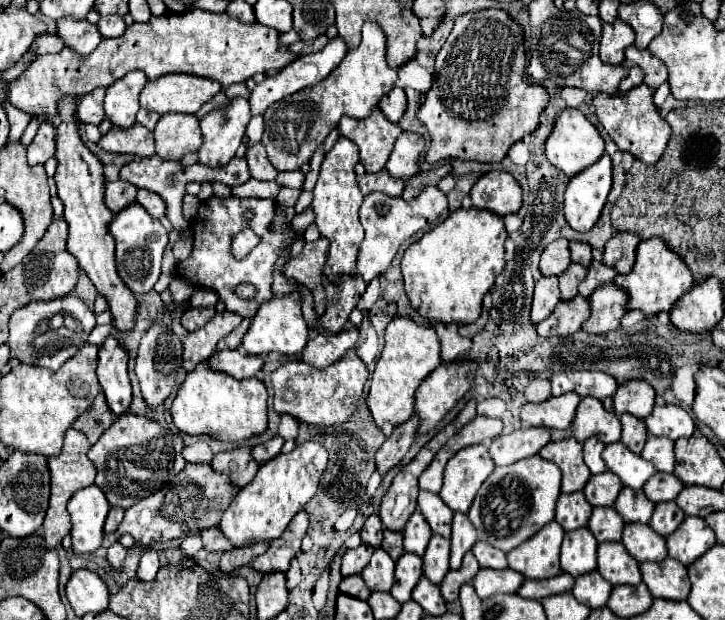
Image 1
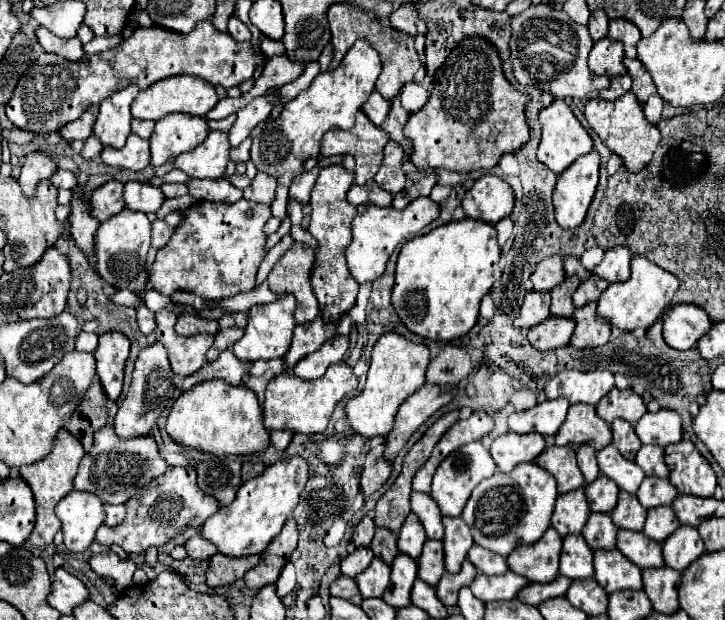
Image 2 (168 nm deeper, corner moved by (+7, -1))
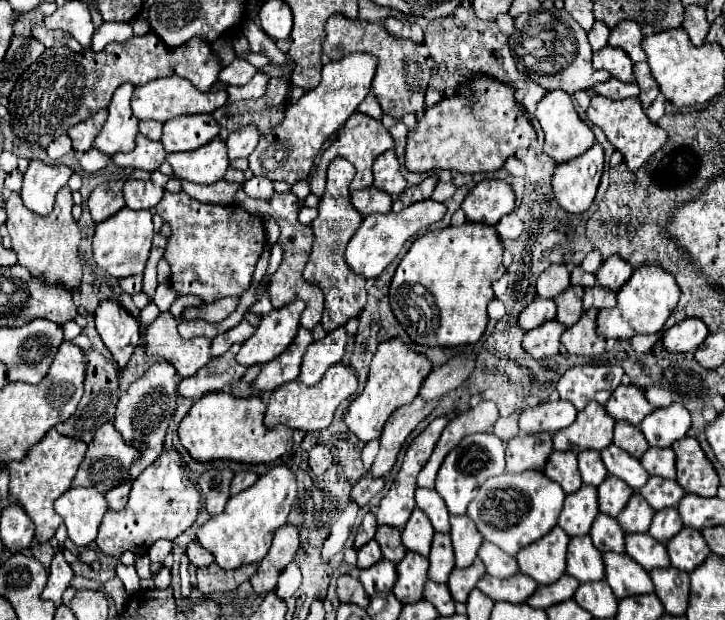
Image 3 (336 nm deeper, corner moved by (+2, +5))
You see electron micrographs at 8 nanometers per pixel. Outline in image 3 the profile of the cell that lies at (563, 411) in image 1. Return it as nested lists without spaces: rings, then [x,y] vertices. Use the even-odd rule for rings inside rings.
[[[545,401],[525,409],[519,417],[519,429],[525,433],[555,433],[569,427],[577,417],[577,409],[569,401]]]

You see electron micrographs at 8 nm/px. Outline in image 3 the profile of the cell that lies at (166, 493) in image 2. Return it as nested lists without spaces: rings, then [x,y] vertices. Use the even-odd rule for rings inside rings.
[[[163,451],[133,483],[129,501],[125,509],[113,511],[109,509],[99,527],[99,535],[95,539],[99,551],[107,557],[121,557],[125,551],[141,555],[149,549],[159,537],[175,539],[183,531],[187,531],[199,513],[201,499],[199,491],[187,481],[185,469],[181,467],[181,457],[177,451]]]

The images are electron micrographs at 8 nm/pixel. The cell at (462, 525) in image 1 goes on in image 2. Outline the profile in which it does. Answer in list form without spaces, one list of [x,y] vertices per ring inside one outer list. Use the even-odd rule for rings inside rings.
[[[444,517],[444,563],[448,573],[458,573],[462,561],[466,559],[468,549],[474,545],[470,527],[462,517]]]

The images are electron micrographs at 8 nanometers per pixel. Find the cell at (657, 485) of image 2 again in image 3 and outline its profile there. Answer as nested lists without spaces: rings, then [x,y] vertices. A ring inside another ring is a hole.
[[[649,477],[647,485],[641,487],[639,493],[655,511],[675,507],[685,495],[685,491],[681,489],[681,485],[677,485],[677,481],[669,481],[663,477]]]

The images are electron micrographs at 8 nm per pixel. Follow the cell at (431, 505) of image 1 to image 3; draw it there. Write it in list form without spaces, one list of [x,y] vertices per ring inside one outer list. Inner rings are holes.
[[[417,489],[415,491],[415,501],[417,507],[429,517],[431,525],[435,527],[435,531],[439,533],[449,533],[449,511],[445,507],[445,501],[439,497],[439,493],[435,493],[435,489]]]

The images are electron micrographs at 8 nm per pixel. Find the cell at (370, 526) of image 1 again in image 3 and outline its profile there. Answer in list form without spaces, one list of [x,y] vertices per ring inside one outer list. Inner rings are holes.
[[[367,513],[359,531],[357,531],[357,537],[355,537],[355,549],[361,549],[367,541],[371,541],[375,537],[375,531],[377,531],[377,521],[375,521],[375,515],[373,513]]]

